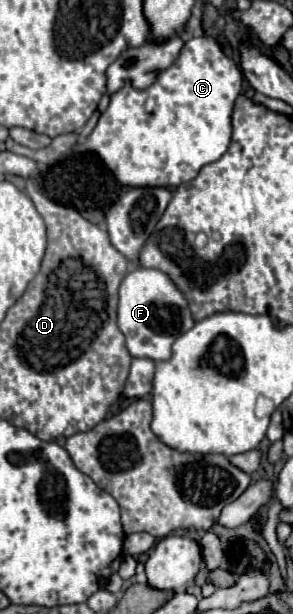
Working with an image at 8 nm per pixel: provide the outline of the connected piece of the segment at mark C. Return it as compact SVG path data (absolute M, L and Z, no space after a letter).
M207 35L187 41L177 61L179 63L165 69L151 87L137 91L127 83L113 93L109 107L101 113L91 135L83 143L77 143L73 151L99 155L115 179L127 187L177 187L195 179L203 165L217 161L231 143L233 101L241 93L243 75L239 67L223 55L219 43Z

